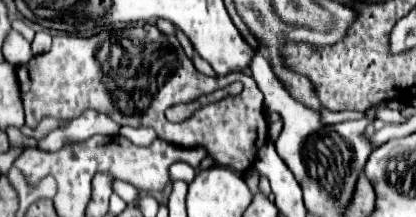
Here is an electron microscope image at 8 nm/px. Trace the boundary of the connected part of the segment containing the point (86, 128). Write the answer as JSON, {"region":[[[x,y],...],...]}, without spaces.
{"region":[[[85,110],[79,118],[71,120],[67,126],[57,128],[53,132],[49,132],[49,136],[45,136],[39,142],[41,150],[47,152],[55,152],[59,150],[65,142],[79,142],[79,140],[87,140],[95,134],[107,134],[107,136],[117,136],[119,134],[119,124],[113,122],[107,114],[101,114],[97,110]]]}

